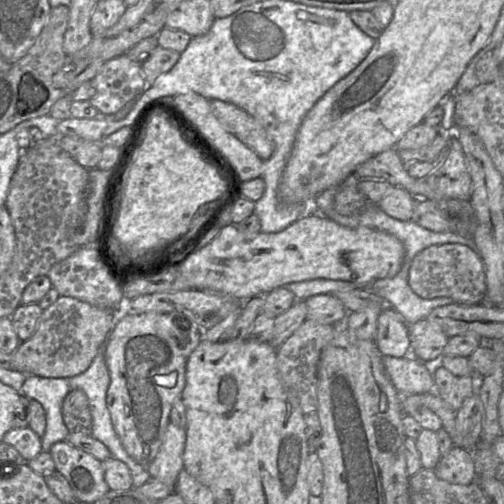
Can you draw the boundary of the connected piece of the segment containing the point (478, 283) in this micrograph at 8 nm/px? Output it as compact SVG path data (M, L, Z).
M459 243L432 245L419 252L411 262L408 284L423 299L448 297L464 305L483 304L486 300L483 260L472 248Z

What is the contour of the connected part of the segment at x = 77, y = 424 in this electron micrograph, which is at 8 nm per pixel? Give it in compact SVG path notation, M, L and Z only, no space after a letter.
M79 389L71 390L62 404L62 418L69 433L91 435L92 417L86 394Z

